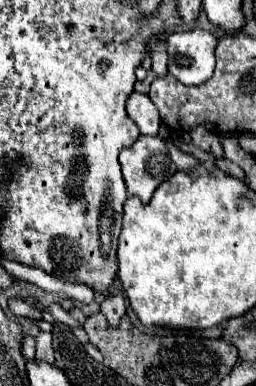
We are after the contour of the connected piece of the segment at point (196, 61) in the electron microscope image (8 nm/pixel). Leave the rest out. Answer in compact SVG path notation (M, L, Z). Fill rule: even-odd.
M203 29L175 31L167 37L169 73L185 85L199 85L215 69L215 35Z

